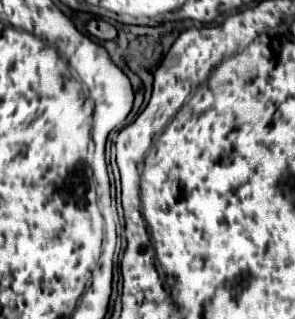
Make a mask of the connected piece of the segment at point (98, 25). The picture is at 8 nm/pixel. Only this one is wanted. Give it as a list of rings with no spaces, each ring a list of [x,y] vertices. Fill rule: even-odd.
[[[94,18],[86,24],[86,30],[90,36],[98,38],[98,40],[114,40],[116,38],[116,28],[110,26],[106,20],[102,18]]]

